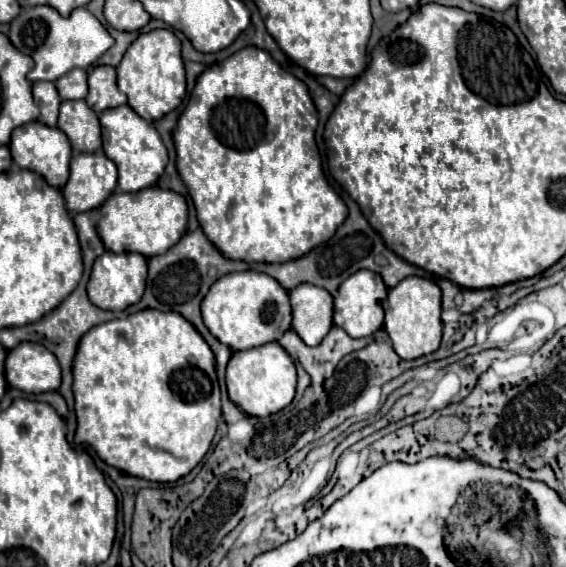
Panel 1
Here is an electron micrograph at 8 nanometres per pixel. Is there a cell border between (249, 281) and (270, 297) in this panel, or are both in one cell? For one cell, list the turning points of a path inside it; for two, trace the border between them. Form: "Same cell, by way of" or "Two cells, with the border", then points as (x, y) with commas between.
Same cell, by way of (261, 287)

